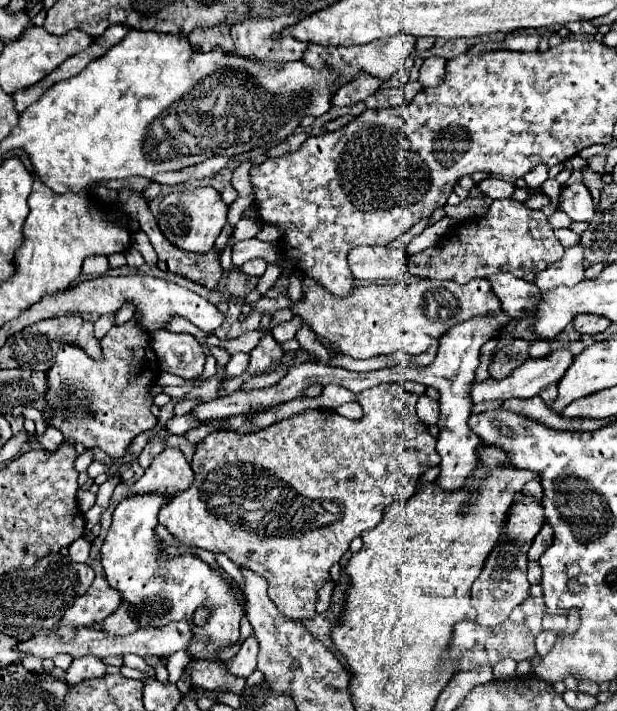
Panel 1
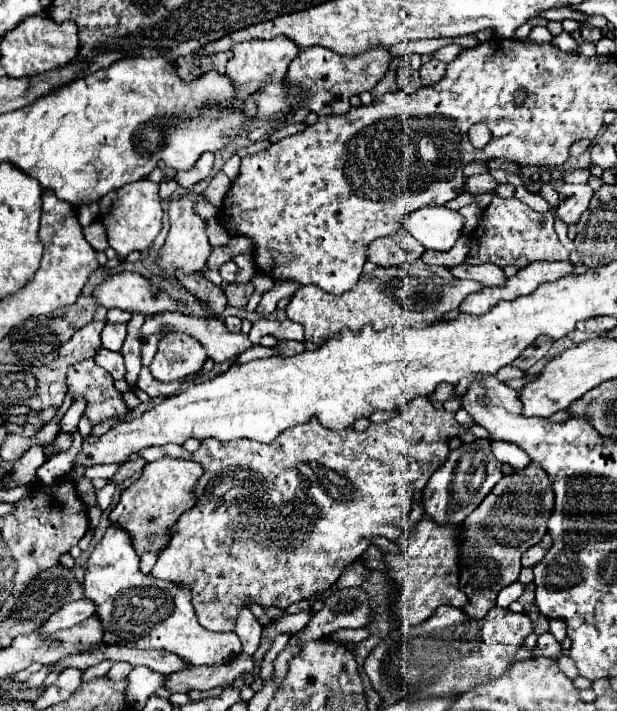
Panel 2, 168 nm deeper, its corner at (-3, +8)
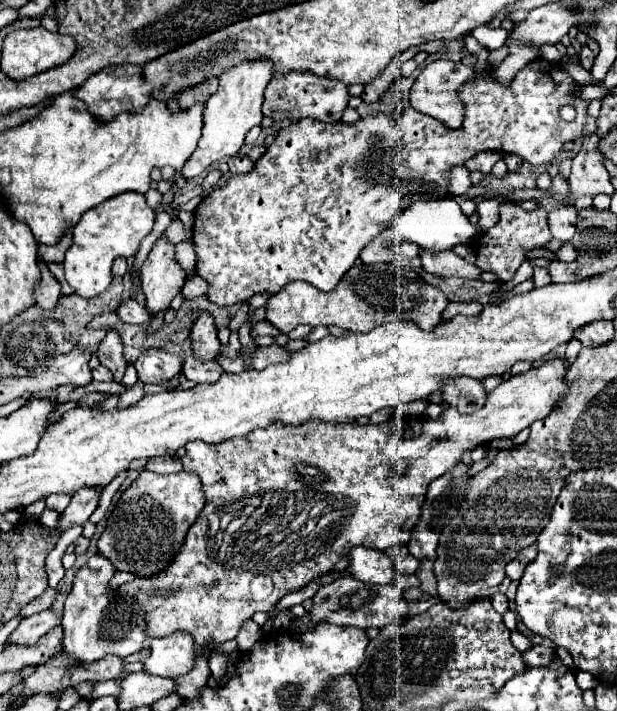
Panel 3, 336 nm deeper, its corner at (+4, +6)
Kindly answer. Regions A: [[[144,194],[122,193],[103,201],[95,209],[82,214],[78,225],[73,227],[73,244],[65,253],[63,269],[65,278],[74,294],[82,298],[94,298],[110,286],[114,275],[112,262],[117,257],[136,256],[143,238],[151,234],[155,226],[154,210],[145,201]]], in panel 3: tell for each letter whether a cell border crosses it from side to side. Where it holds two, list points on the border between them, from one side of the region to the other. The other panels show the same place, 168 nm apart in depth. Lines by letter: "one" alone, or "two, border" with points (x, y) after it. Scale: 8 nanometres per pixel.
A: one

